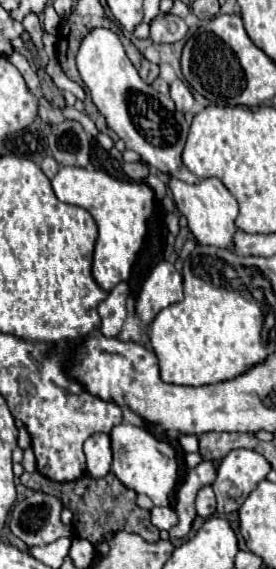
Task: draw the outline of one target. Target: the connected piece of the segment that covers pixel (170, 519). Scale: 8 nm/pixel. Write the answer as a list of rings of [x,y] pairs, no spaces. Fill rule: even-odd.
[[[151,508],[151,522],[159,528],[159,530],[169,530],[171,526],[175,526],[179,522],[177,514],[171,508]]]

